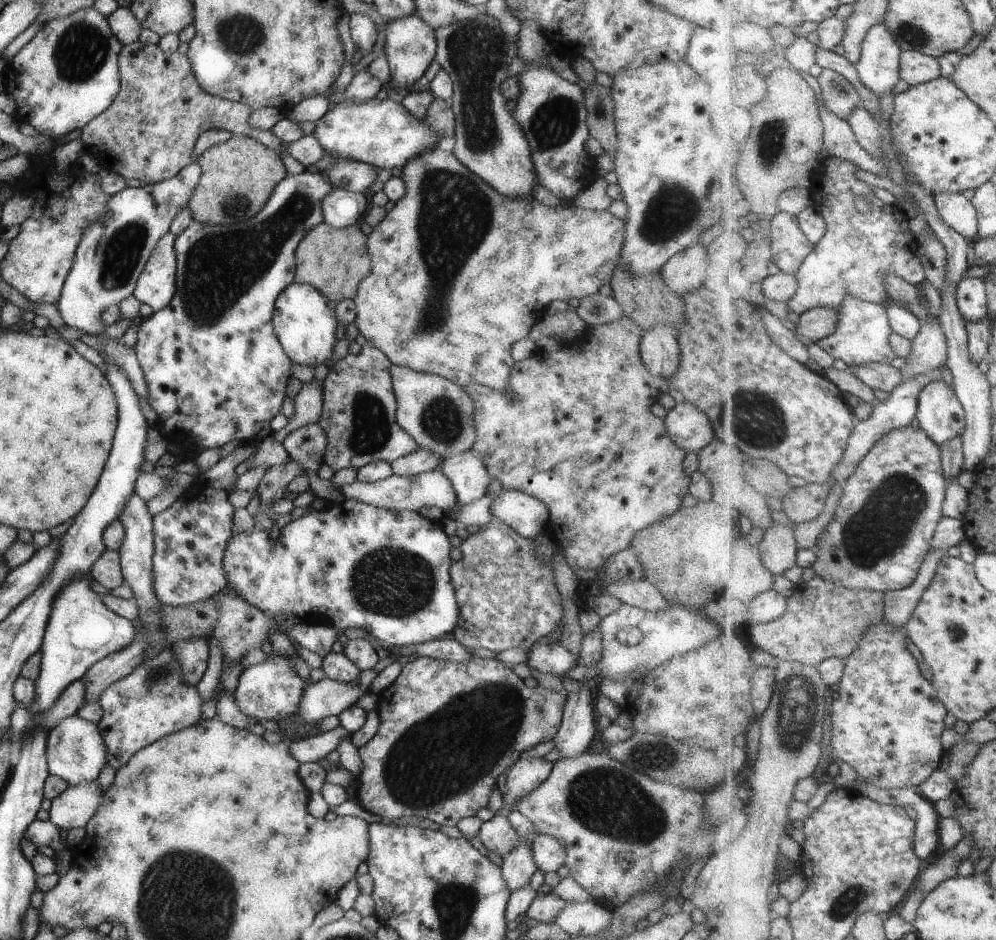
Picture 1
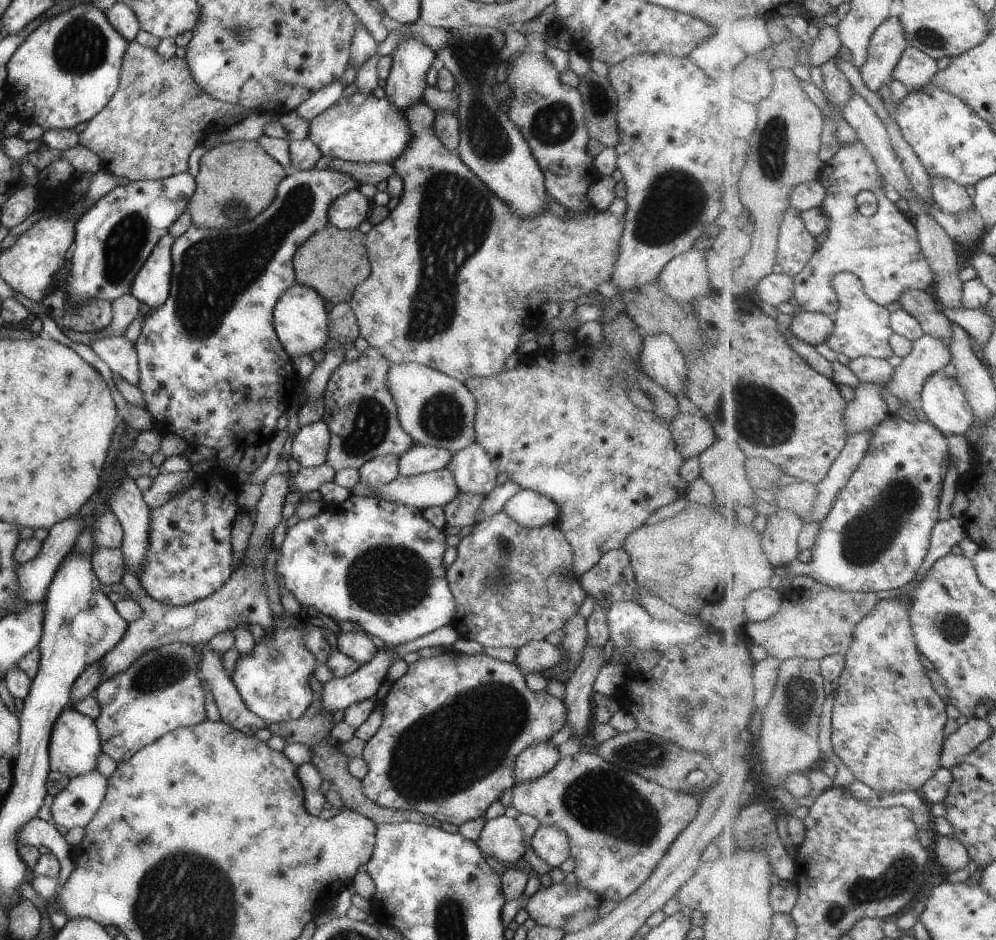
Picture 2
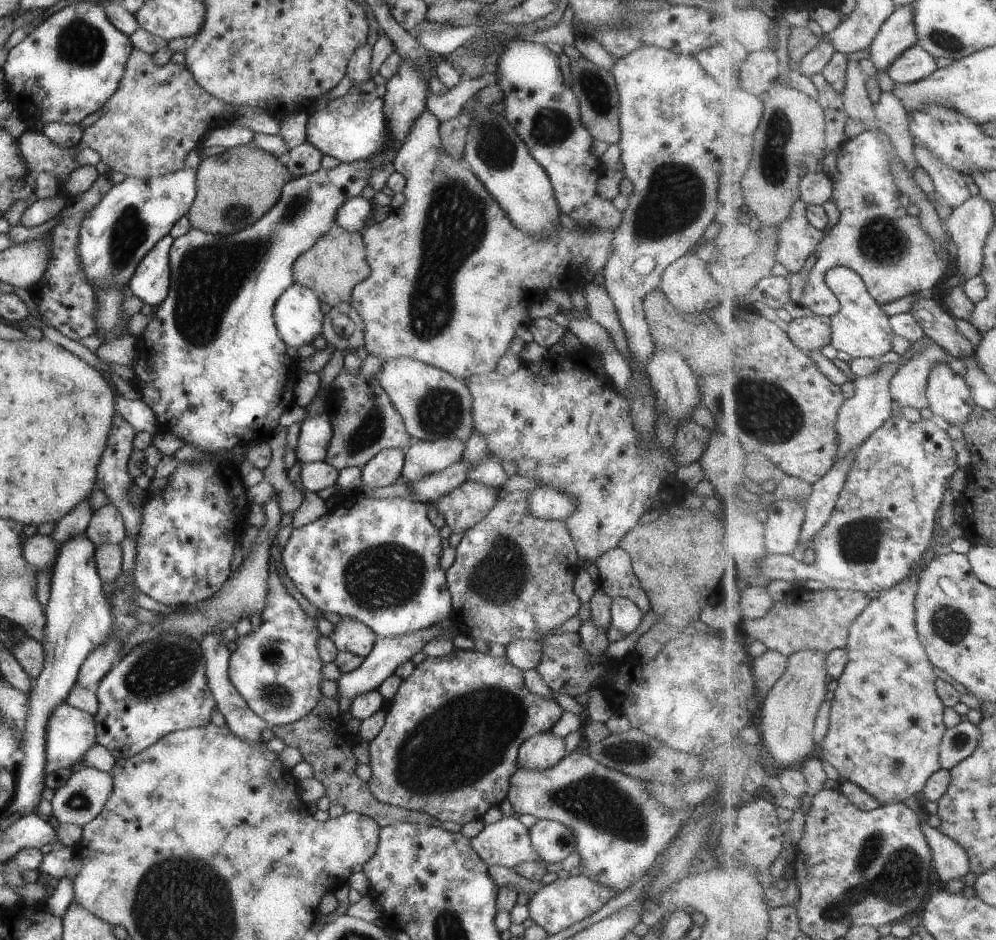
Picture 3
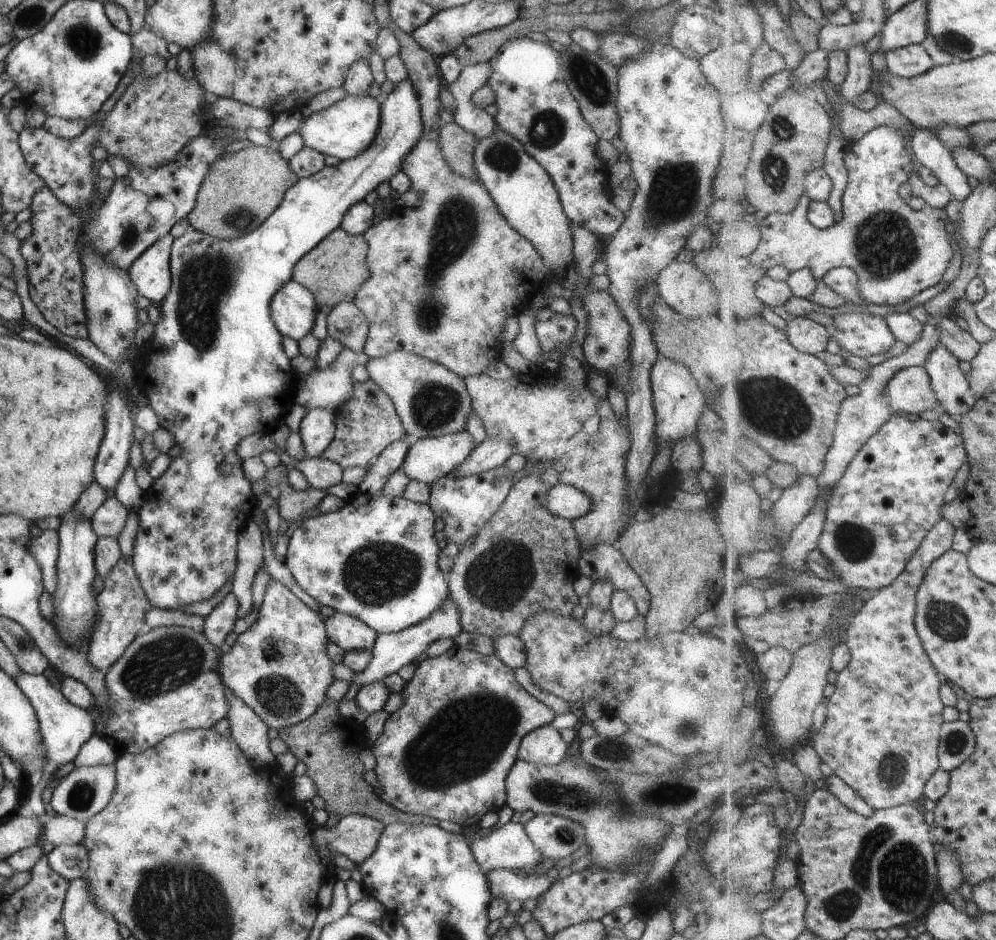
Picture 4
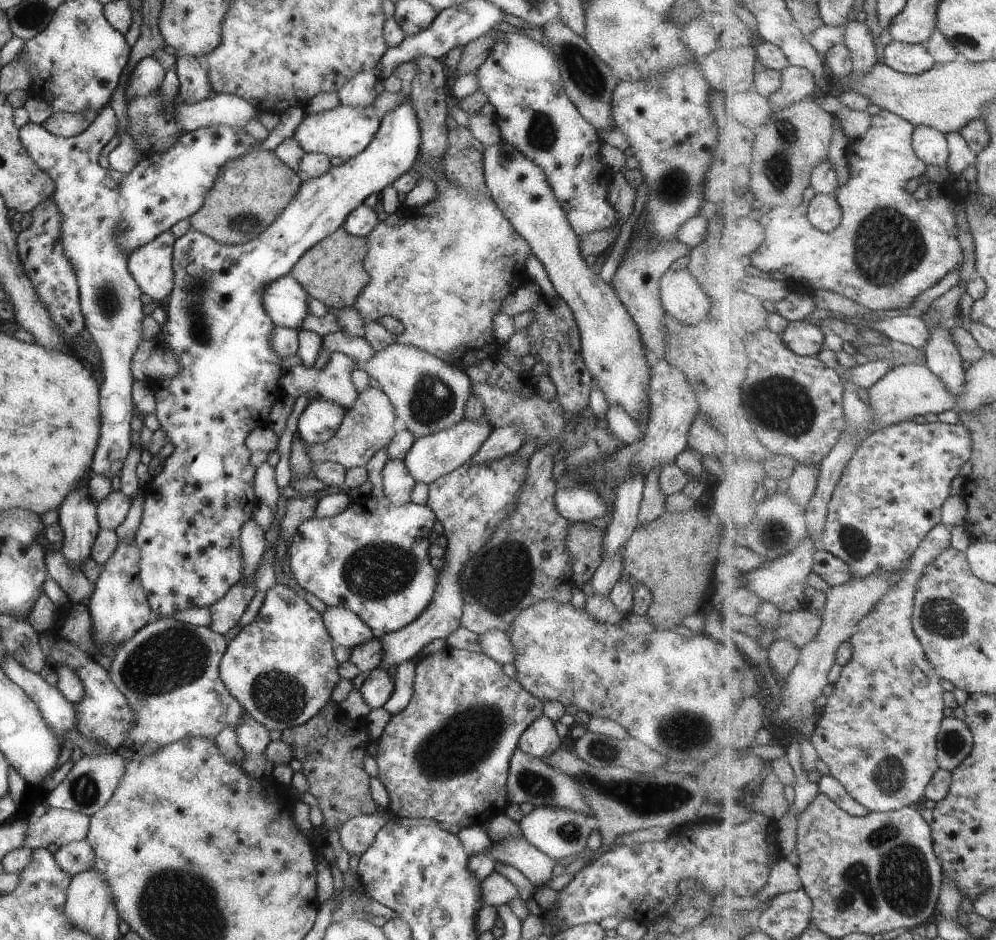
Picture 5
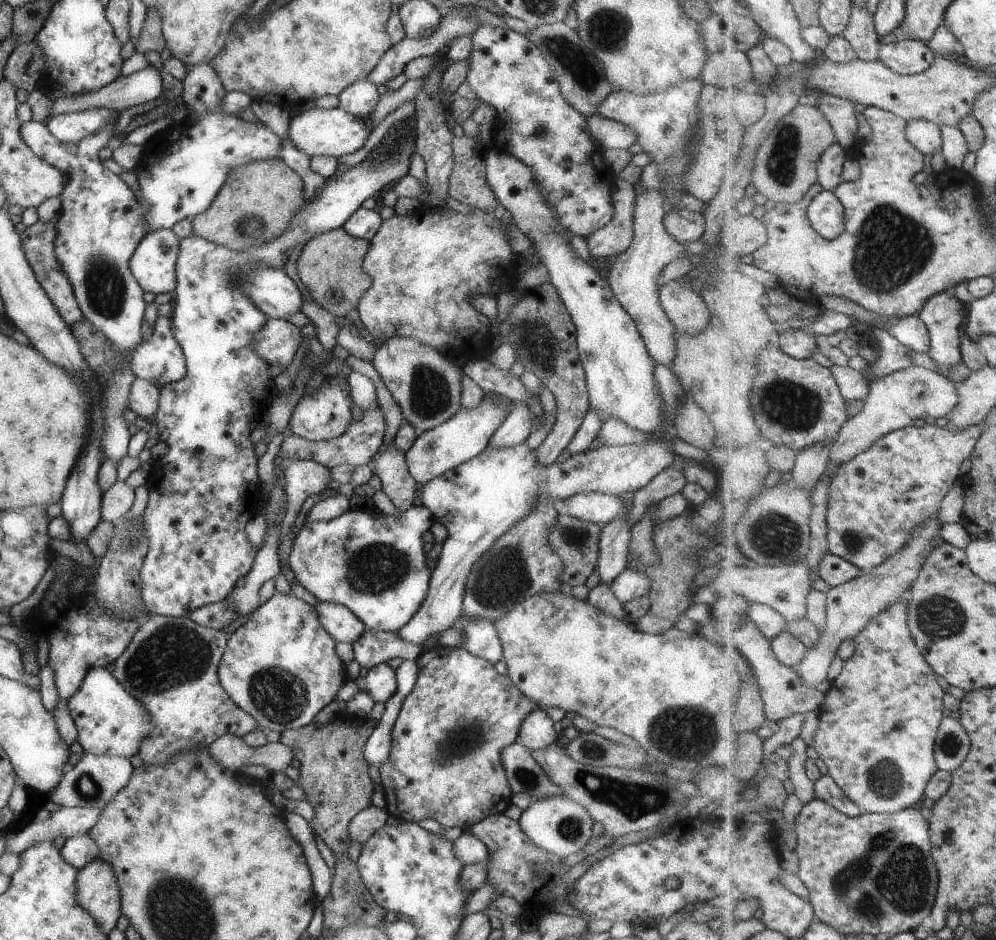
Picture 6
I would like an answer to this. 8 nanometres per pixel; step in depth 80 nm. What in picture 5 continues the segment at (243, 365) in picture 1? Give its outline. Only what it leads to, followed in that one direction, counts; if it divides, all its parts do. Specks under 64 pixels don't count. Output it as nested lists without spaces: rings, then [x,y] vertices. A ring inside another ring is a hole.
[[[408,96],[405,101],[383,115],[373,139],[370,140],[369,144],[367,144],[366,148],[360,154],[346,159],[341,166],[330,166],[325,174],[304,179],[299,184],[299,188],[297,188],[295,194],[293,194],[293,198],[279,212],[279,216],[267,228],[263,228],[255,238],[251,238],[249,242],[233,245],[220,244],[213,240],[213,238],[208,238],[192,230],[191,227],[183,236],[173,242],[171,254],[171,266],[173,270],[173,279],[171,282],[173,289],[169,292],[169,295],[162,304],[166,320],[160,326],[159,334],[163,336],[163,344],[175,354],[175,358],[177,358],[177,362],[179,362],[181,368],[179,368],[179,372],[173,378],[165,378],[165,380],[157,380],[156,382],[151,379],[144,380],[146,384],[150,385],[153,391],[153,398],[155,398],[154,414],[158,421],[158,427],[165,432],[165,440],[172,443],[173,453],[170,455],[171,462],[169,462],[169,456],[167,456],[161,466],[161,472],[151,477],[149,486],[144,488],[142,492],[143,505],[141,519],[134,536],[137,550],[139,550],[139,562],[137,562],[139,570],[138,576],[150,612],[154,616],[167,617],[169,614],[175,614],[179,610],[186,610],[190,607],[209,607],[211,604],[217,602],[217,600],[220,600],[223,594],[226,594],[227,590],[230,590],[231,586],[237,583],[239,574],[241,574],[239,530],[251,518],[253,509],[259,505],[252,488],[255,468],[250,466],[249,457],[251,452],[243,446],[243,440],[245,440],[249,431],[258,427],[267,427],[271,406],[275,402],[279,402],[279,400],[285,398],[283,390],[279,387],[279,376],[284,373],[280,368],[282,358],[271,350],[271,334],[273,334],[274,325],[269,319],[269,316],[265,314],[265,308],[263,307],[263,302],[261,302],[261,298],[263,298],[261,294],[265,292],[263,288],[267,284],[275,282],[275,278],[289,275],[295,262],[303,256],[303,252],[307,252],[307,250],[311,249],[311,246],[314,246],[317,242],[320,242],[323,238],[335,232],[337,228],[342,227],[345,218],[347,218],[347,214],[350,214],[359,204],[362,204],[370,194],[379,193],[385,186],[391,185],[397,176],[401,176],[403,172],[409,171],[413,160],[415,160],[415,156],[417,156],[419,144],[419,124],[417,123],[415,110],[413,110],[411,100]]]

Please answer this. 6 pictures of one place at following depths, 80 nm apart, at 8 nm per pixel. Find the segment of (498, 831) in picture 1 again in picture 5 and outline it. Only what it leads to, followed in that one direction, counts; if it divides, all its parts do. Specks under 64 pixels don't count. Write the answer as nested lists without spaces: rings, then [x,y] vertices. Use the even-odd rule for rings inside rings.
[[[505,836],[503,840],[491,842],[489,848],[481,854],[471,854],[467,862],[467,870],[475,874],[479,881],[494,872],[495,864],[499,862],[517,869],[536,887],[551,878],[555,862],[549,859],[541,850],[536,850],[523,836]]]

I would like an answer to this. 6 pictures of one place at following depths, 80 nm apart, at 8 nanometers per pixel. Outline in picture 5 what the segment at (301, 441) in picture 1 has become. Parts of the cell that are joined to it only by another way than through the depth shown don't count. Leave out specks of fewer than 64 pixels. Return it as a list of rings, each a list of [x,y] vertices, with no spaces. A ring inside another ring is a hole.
[[[311,400],[299,419],[296,433],[307,446],[323,444],[332,438],[341,424],[344,409],[329,400]]]

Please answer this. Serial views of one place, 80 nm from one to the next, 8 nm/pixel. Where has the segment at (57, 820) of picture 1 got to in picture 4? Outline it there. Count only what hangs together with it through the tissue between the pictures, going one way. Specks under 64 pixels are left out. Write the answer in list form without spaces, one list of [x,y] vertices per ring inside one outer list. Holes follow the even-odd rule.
[[[113,764],[73,768],[53,788],[51,800],[49,800],[51,810],[55,814],[59,814],[59,816],[67,816],[71,820],[79,820],[79,822],[85,823],[91,816],[102,810],[105,804],[111,799],[115,785],[114,773]]]

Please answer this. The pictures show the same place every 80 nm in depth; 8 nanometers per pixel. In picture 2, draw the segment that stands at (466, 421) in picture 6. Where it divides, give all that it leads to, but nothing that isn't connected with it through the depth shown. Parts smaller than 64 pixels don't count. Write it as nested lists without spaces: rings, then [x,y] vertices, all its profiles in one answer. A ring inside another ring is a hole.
[[[413,443],[397,460],[397,474],[400,476],[416,476],[427,472],[445,469],[452,453],[445,448],[421,446]]]

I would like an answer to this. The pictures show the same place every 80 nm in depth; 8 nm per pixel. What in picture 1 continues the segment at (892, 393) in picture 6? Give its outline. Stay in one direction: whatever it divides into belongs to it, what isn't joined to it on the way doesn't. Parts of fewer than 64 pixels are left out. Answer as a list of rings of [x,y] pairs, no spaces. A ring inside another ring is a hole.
[[[939,317],[937,320],[923,324],[921,332],[912,341],[913,354],[906,359],[907,364],[901,369],[903,381],[913,380],[923,372],[931,372],[933,368],[941,368],[948,360],[948,339]]]

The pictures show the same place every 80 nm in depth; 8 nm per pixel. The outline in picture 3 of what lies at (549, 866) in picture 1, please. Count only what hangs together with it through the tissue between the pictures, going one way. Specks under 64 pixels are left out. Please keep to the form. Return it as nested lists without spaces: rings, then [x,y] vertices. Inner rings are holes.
[[[537,820],[528,834],[533,852],[544,863],[561,862],[575,851],[575,836],[559,822]]]

